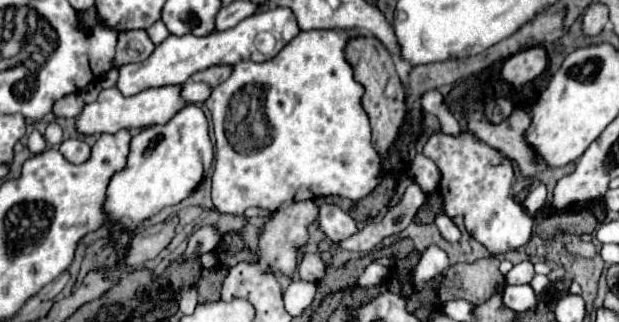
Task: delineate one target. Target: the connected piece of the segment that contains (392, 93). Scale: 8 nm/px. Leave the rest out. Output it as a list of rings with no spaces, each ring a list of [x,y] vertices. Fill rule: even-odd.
[[[365,36],[365,38],[351,40],[349,48],[347,48],[347,60],[355,68],[355,78],[365,86],[363,108],[365,108],[365,112],[369,116],[369,122],[371,122],[373,148],[379,152],[381,158],[387,158],[393,144],[399,138],[399,130],[401,130],[401,126],[405,122],[405,116],[407,116],[407,106],[405,106],[407,90],[399,80],[393,56],[389,54],[389,50],[377,38]]]

